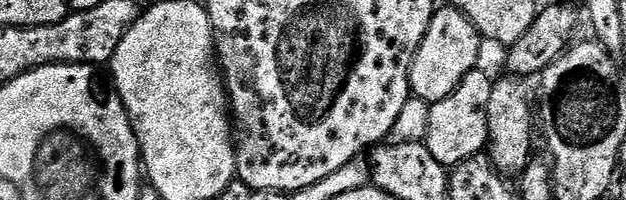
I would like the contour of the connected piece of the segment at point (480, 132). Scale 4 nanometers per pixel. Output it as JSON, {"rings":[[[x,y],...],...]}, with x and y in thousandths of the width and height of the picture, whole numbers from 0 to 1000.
{"rings":[[[768,345],[748,355],[740,405],[708,505],[690,520],[682,585],[677,685],[679,740],[711,840],[722,845],[746,785],[759,785],[776,750],[781,710],[778,625],[778,525],[784,510],[789,400],[780,395]]]}

